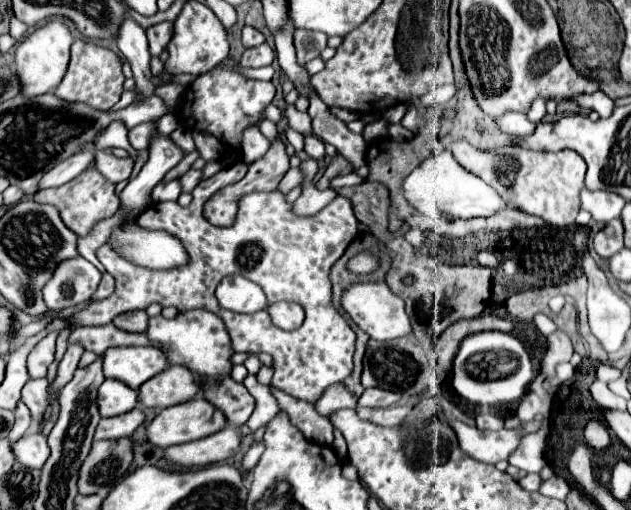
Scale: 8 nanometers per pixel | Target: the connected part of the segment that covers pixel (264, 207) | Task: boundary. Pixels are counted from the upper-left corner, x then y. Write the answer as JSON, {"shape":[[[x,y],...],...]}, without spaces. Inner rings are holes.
{"shape":[[[233,162],[211,180],[199,182],[189,206],[179,206],[177,202],[155,202],[139,216],[139,224],[145,228],[161,228],[181,236],[183,244],[187,244],[187,250],[191,252],[191,264],[171,272],[149,272],[147,268],[139,268],[123,260],[109,244],[101,246],[97,256],[105,270],[117,280],[117,288],[109,298],[89,304],[69,322],[71,328],[101,326],[113,322],[119,314],[145,310],[153,302],[161,306],[175,306],[179,312],[205,308],[223,318],[235,352],[267,352],[273,358],[273,388],[315,404],[327,386],[343,382],[353,370],[355,332],[347,324],[345,316],[331,304],[329,270],[357,236],[359,222],[353,214],[351,202],[343,196],[337,196],[319,214],[303,218],[293,214],[291,204],[281,192],[251,192],[241,196],[233,226],[221,228],[209,224],[203,216],[205,202],[221,188],[241,180],[243,174],[243,162]],[[229,274],[241,274],[259,284],[267,302],[293,300],[301,304],[305,308],[305,322],[301,328],[285,332],[271,322],[265,310],[255,314],[235,314],[231,310],[223,310],[217,304],[215,288]]]}

